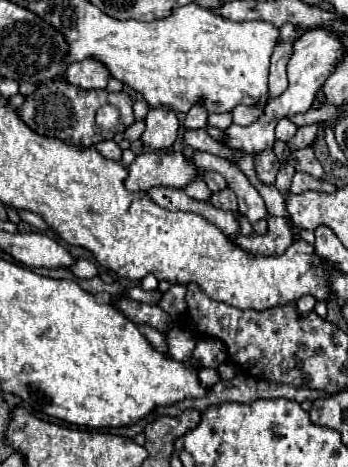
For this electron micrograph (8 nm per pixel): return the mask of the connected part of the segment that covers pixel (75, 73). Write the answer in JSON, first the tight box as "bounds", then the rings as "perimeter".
{"bounds":[66,59,110,89],"perimeter":[[[84,59],[68,65],[66,79],[80,89],[106,89],[110,75],[102,63],[96,63],[94,59]]]}

